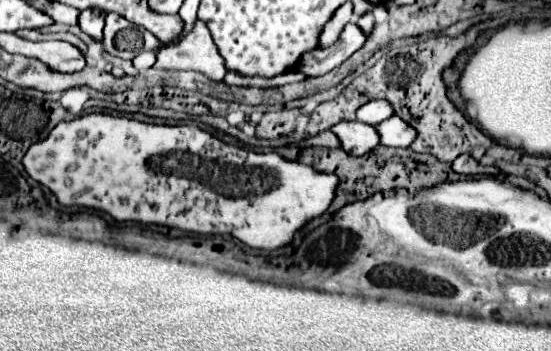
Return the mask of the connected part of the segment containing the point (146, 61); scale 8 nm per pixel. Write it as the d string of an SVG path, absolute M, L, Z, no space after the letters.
M142 52L132 62L134 62L136 70L148 70L154 64L154 52Z

